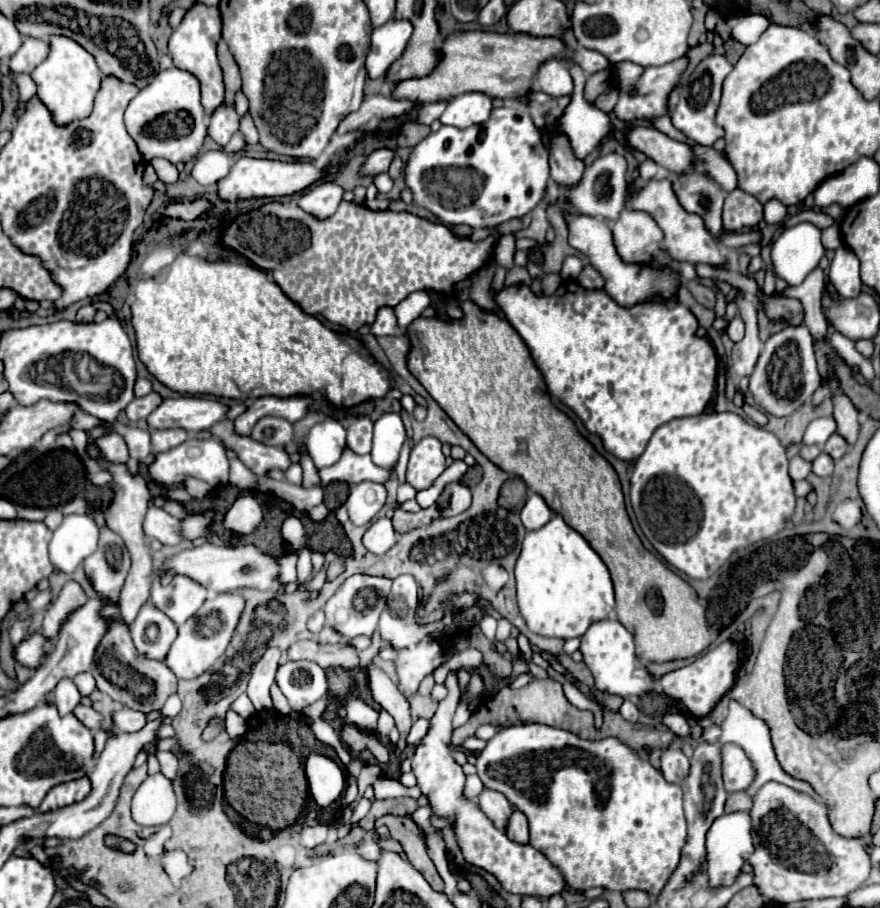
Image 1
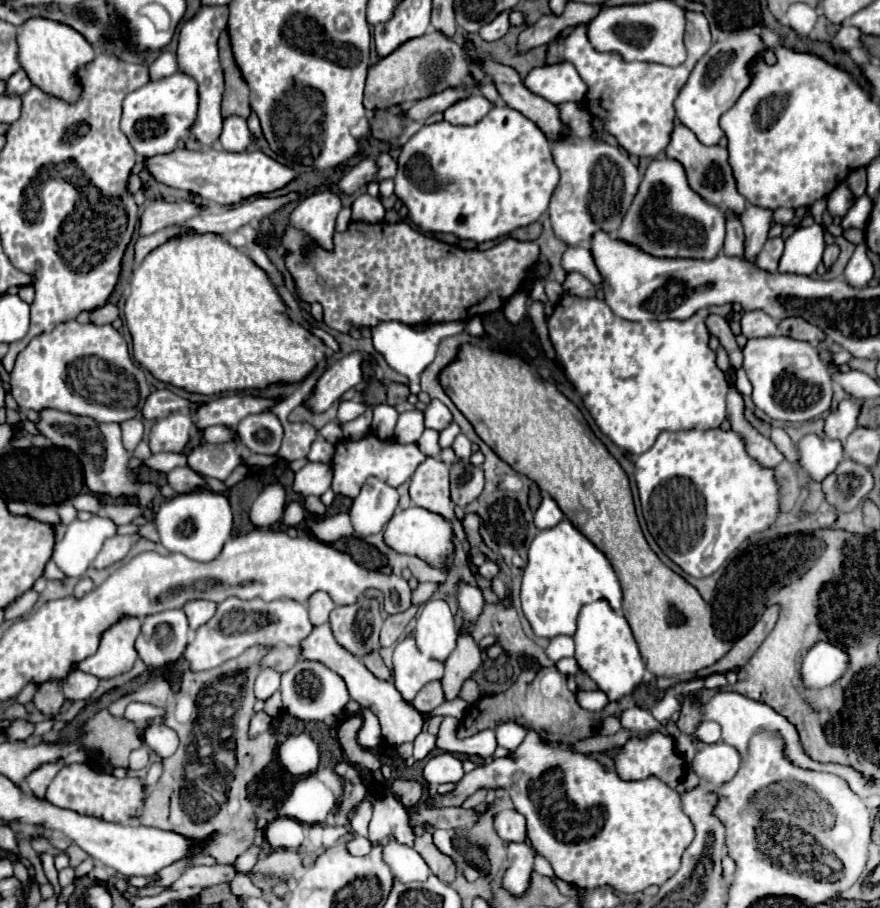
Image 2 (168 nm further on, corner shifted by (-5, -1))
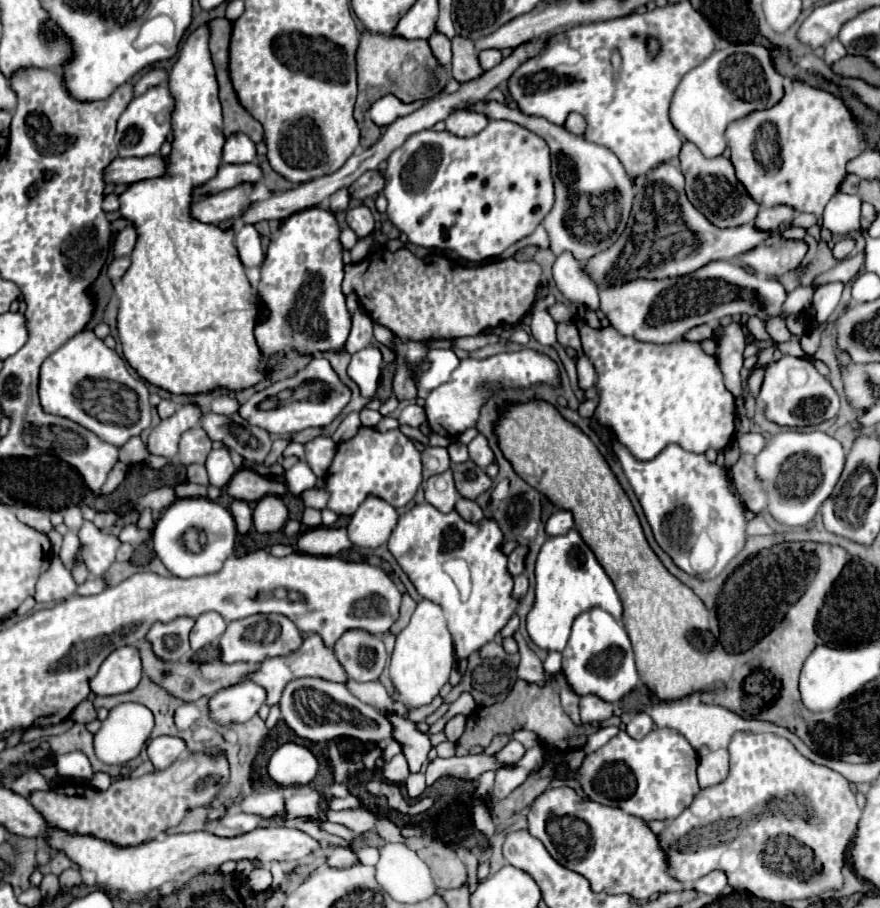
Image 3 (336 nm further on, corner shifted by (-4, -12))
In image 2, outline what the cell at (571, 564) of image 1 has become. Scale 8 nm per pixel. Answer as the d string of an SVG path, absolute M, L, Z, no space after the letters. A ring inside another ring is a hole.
M568 519L536 535L528 551L528 565L522 577L522 611L538 637L574 635L576 617L584 603L606 599L616 613L622 613L620 582L606 555L590 543Z

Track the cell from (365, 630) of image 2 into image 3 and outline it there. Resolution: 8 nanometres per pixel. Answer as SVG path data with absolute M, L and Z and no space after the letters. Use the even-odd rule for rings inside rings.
M353 628L347 630L333 646L337 660L345 668L347 676L357 682L377 680L387 662L387 650L379 634Z

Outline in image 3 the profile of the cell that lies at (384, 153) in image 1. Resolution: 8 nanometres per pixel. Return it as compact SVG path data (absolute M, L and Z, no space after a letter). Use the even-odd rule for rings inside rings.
M343 188L343 190L337 190L331 198L329 198L329 208L333 212L341 212L341 210L347 210L347 204L349 204L351 196L349 196L349 190Z

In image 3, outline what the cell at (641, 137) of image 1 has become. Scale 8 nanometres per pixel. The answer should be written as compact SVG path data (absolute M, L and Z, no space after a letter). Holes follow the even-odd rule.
M685 142L679 152L679 162L681 162L681 172L685 174L685 182L687 182L685 184L687 198L709 222L713 222L719 228L735 228L735 226L755 220L759 206L751 202L749 194L743 190L741 182L735 178L731 160L723 156L705 158L693 142Z

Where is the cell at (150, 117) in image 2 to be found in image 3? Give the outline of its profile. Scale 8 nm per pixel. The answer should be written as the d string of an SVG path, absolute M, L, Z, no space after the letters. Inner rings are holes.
M165 84L155 86L151 90L147 90L145 94L133 98L127 106L127 110L121 114L119 122L117 122L117 136L115 136L115 144L119 150L121 158L143 158L143 156L153 156L159 152L161 144L167 140L167 136L171 134L171 114L175 110L175 98L171 96L169 88Z

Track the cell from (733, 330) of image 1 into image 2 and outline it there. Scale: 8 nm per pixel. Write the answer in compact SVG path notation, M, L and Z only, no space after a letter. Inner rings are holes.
M788 337L750 339L744 347L744 369L754 387L752 399L770 419L810 421L832 405L832 377L820 361L818 351L806 343Z

